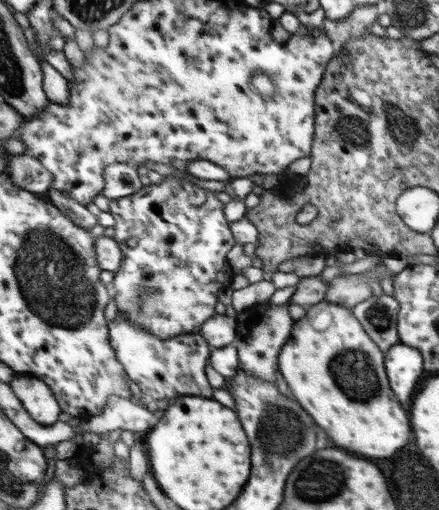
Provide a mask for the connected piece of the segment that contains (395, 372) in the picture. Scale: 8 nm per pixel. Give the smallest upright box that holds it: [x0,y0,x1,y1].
[387,343,423,407]

